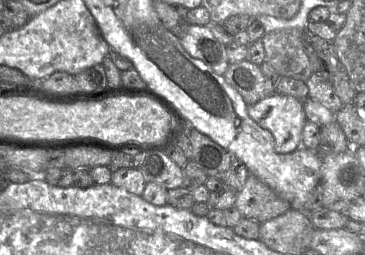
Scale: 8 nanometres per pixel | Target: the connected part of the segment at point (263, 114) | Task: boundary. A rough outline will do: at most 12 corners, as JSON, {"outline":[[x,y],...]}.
{"outline":[[274,92],[248,105],[277,152],[302,146],[303,101]]}

